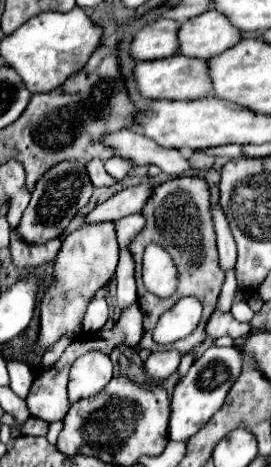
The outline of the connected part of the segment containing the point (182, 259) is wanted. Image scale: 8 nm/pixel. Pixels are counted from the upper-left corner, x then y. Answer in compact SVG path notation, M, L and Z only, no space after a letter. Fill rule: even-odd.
M186 175L186 177L176 177L176 179L170 179L162 185L156 185L148 203L144 205L142 209L142 215L146 219L146 225L144 229L132 239L132 255L136 259L136 285L138 285L138 303L140 303L140 309L144 313L144 337L142 341L132 347L134 351L140 351L140 349L150 349L150 351L156 351L156 345L154 339L152 339L152 331L158 323L158 317L168 311L168 307L172 307L180 297L186 297L186 295L192 295L196 297L202 305L204 305L204 313L202 313L202 321L198 325L198 329L186 337L186 339L180 339L176 343L170 343L168 349L176 349L180 351L182 355L192 351L194 347L198 347L204 339L206 339L206 323L212 315L212 311L216 309L216 301L218 301L218 295L220 295L220 287L224 283L224 273L220 271L220 265L218 265L218 251L216 251L216 233L214 233L214 223L212 223L212 215L210 215L210 189L208 189L208 183L204 177L200 175ZM148 243L156 243L156 245L162 245L166 247L166 251L174 257L176 265L178 265L178 271L180 271L180 289L176 293L174 299L170 301L162 301L162 299L156 299L156 295L150 295L142 283L142 271L140 271L140 265L142 265L142 255L144 255L144 249Z

